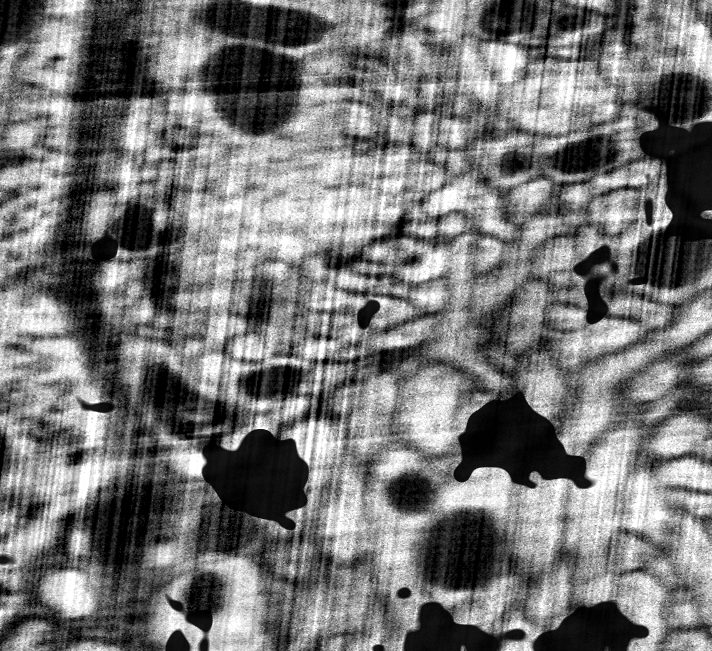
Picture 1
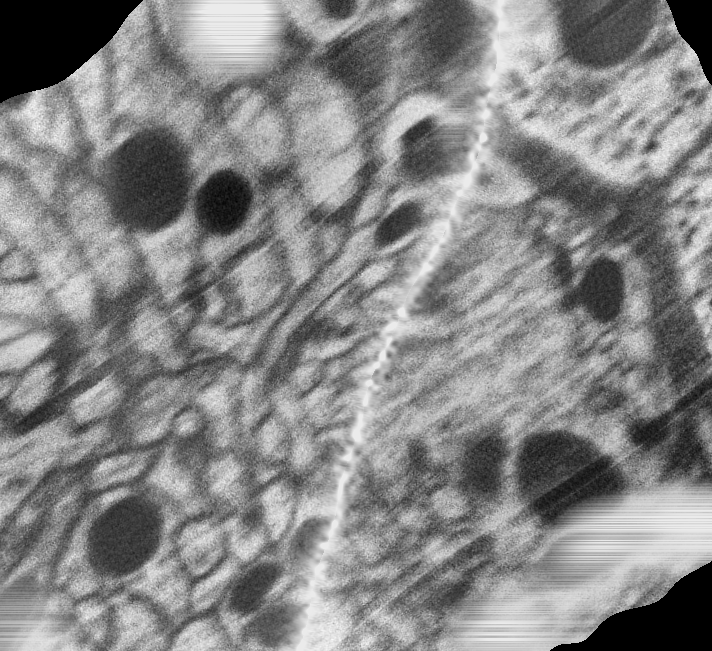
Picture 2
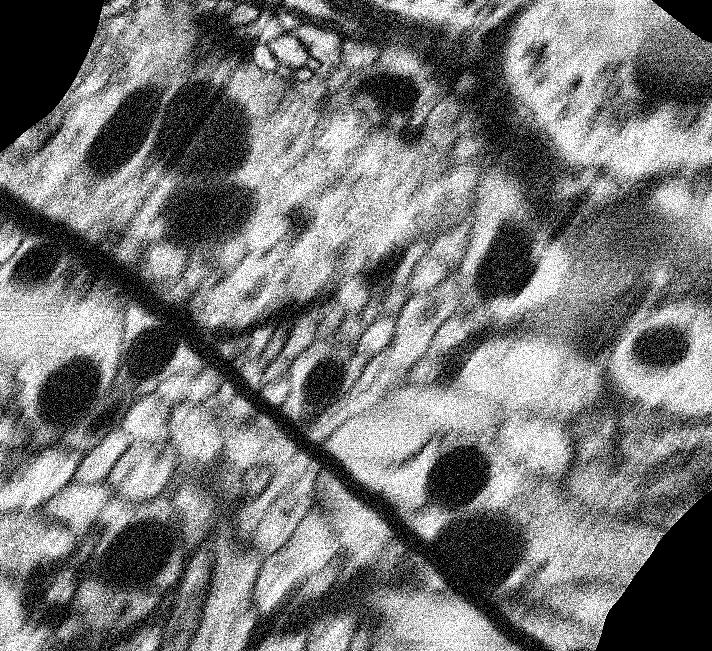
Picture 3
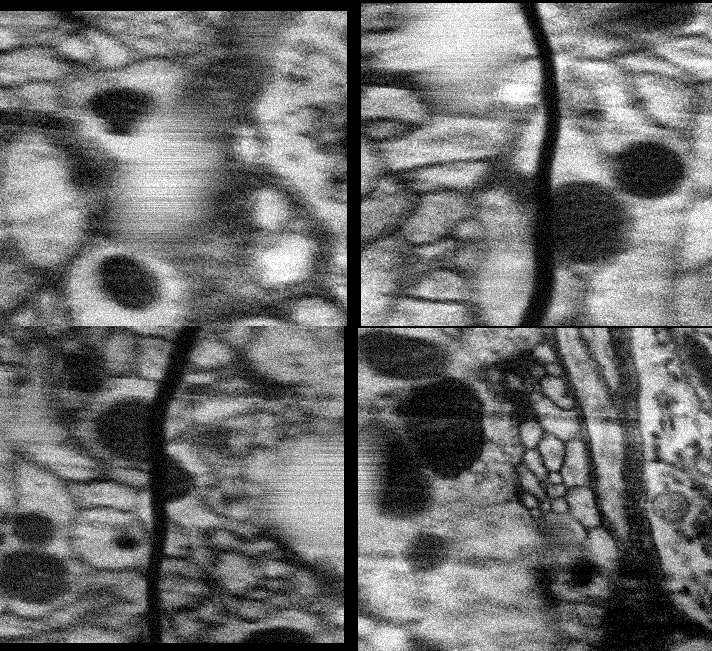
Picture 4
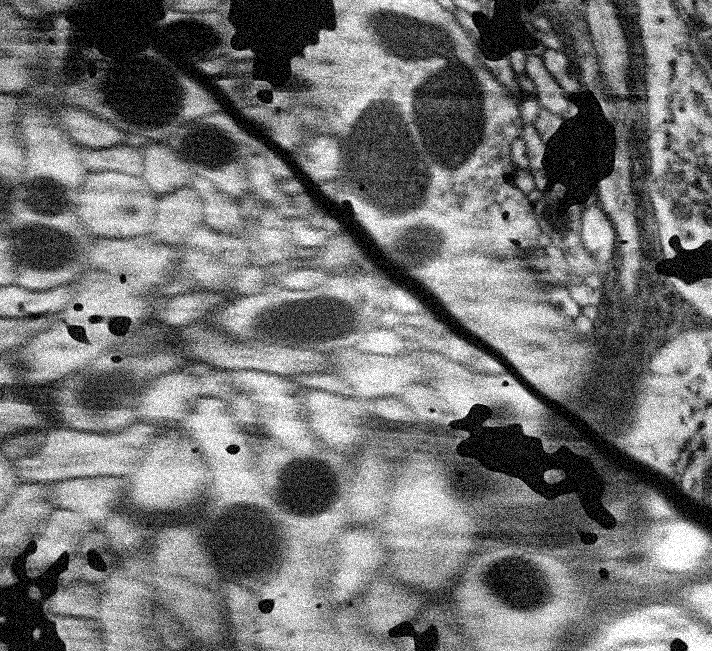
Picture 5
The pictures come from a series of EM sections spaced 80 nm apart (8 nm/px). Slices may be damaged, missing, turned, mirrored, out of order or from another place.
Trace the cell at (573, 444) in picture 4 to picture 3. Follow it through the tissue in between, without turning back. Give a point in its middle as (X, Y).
(322, 45)

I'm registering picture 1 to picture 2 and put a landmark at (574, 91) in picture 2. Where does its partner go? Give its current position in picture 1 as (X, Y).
(25, 417)

